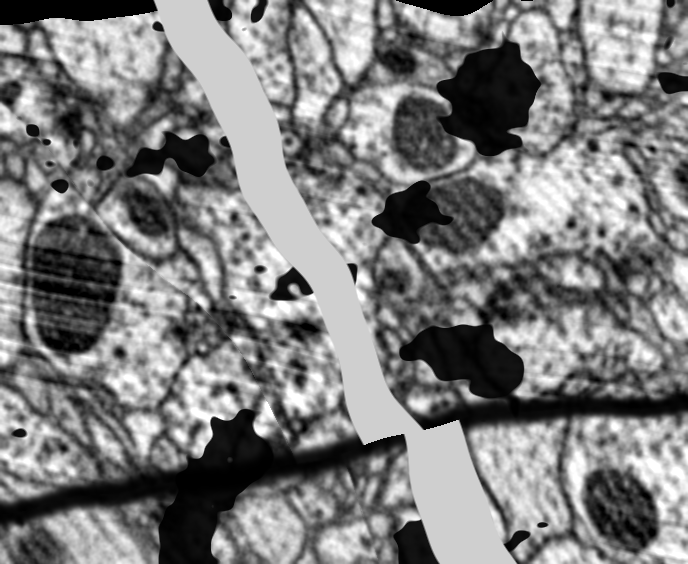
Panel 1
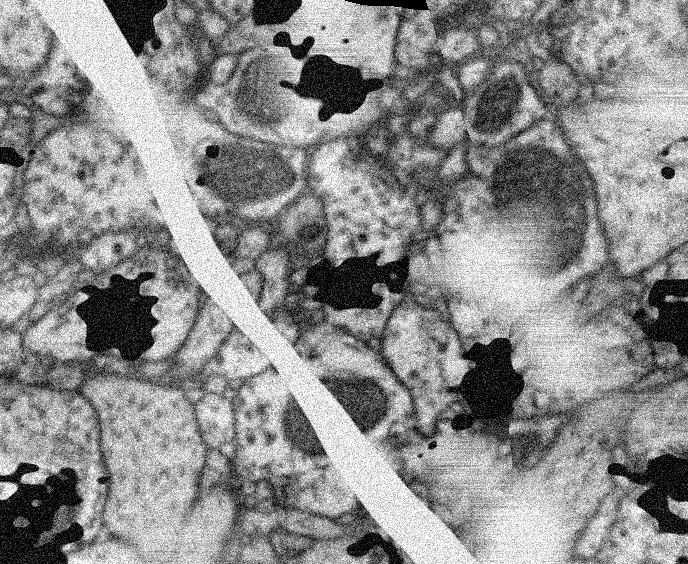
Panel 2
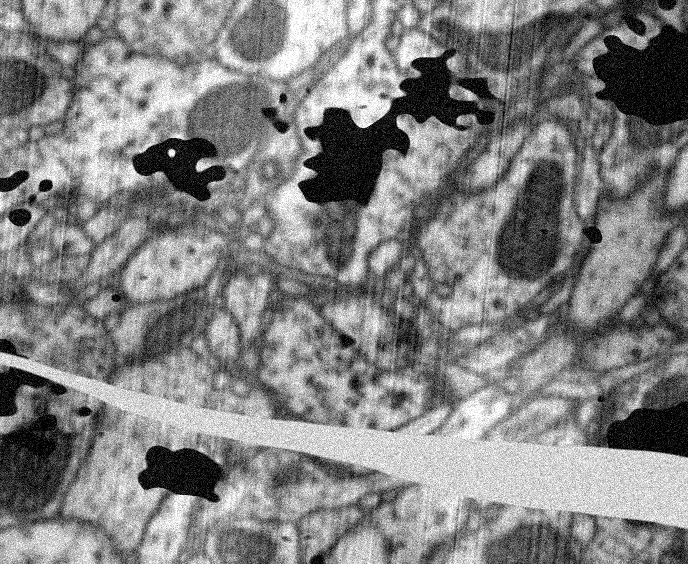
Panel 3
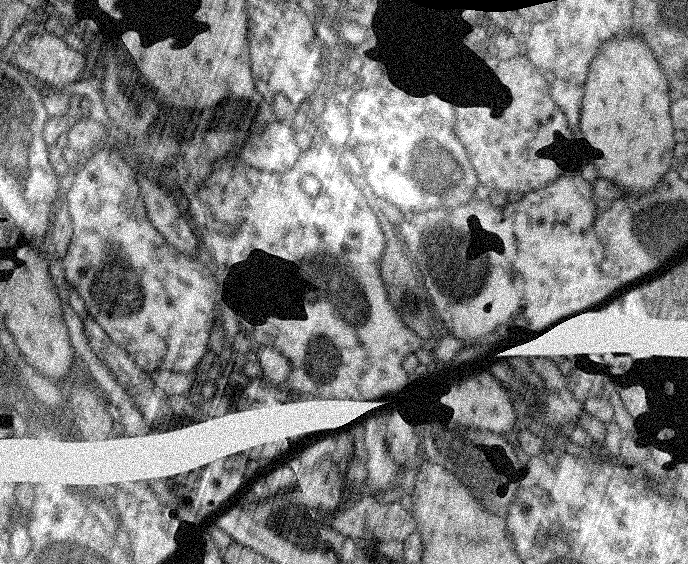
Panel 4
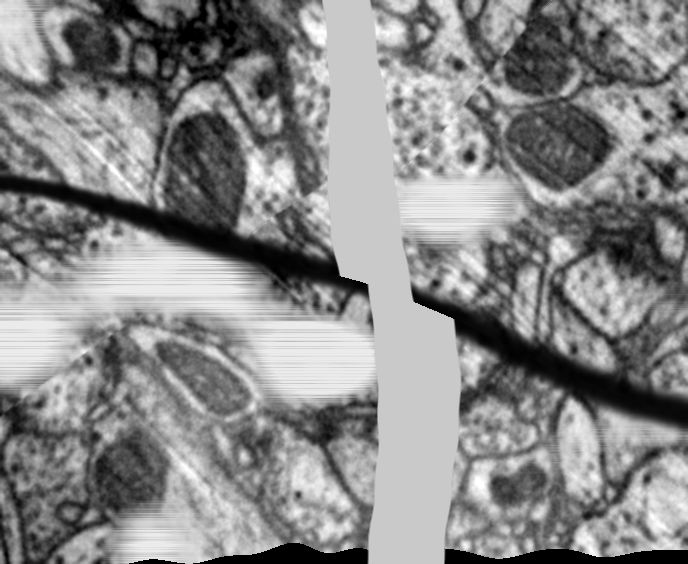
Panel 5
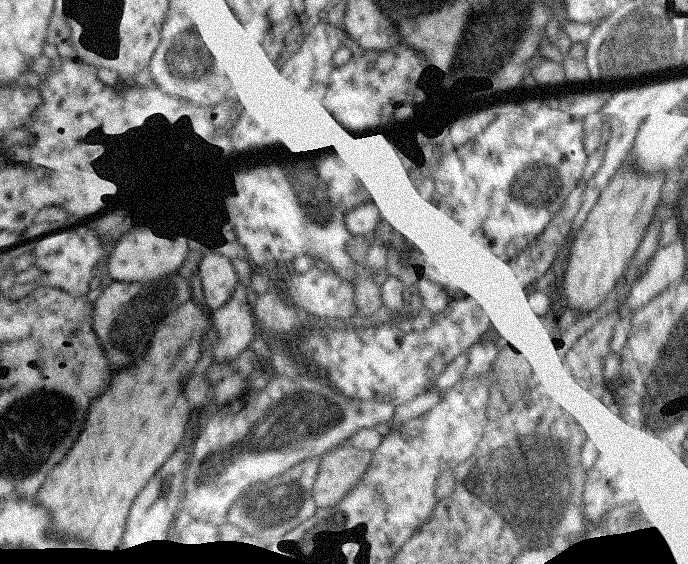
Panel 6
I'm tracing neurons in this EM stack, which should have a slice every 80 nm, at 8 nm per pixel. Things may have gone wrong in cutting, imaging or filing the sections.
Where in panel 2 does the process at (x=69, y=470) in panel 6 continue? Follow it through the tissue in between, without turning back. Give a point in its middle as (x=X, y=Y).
(x=153, y=446)

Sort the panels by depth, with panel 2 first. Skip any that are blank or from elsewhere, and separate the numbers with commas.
2, 1, 5, 3, 4, 6

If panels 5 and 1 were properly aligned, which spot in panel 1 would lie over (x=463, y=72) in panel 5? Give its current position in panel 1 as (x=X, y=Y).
(x=333, y=177)

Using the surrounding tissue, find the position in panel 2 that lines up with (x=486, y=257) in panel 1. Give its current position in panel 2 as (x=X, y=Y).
(x=214, y=220)

